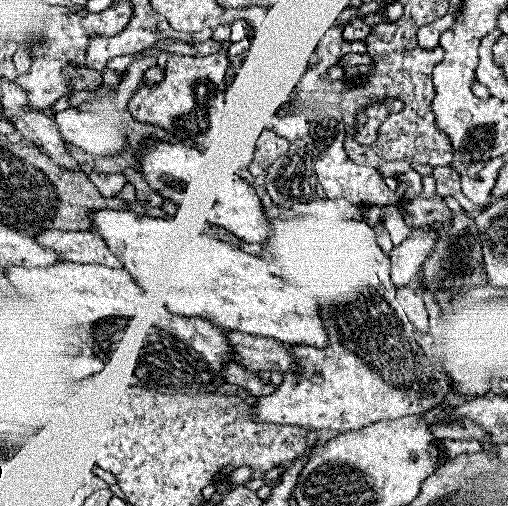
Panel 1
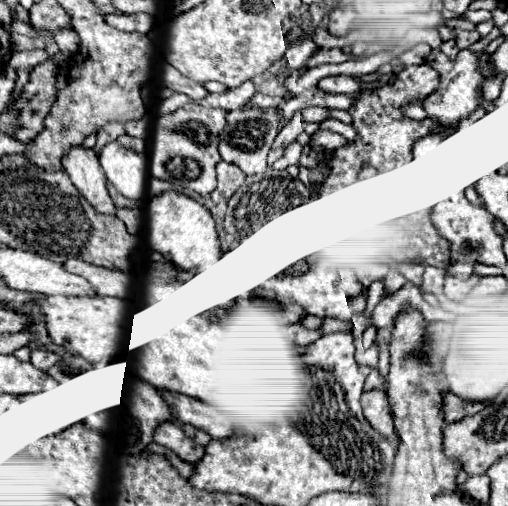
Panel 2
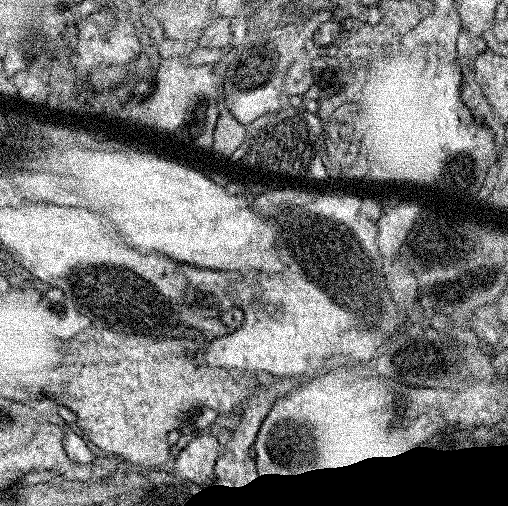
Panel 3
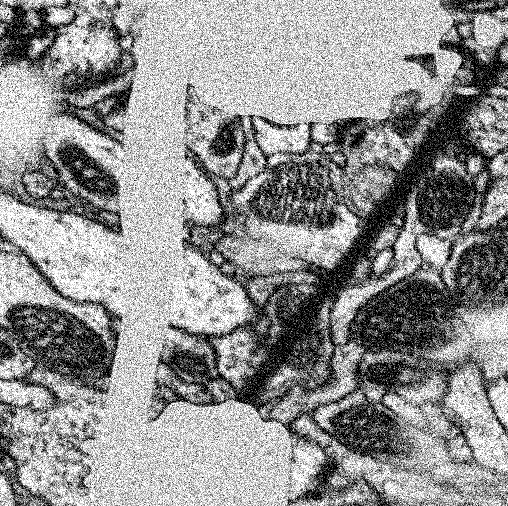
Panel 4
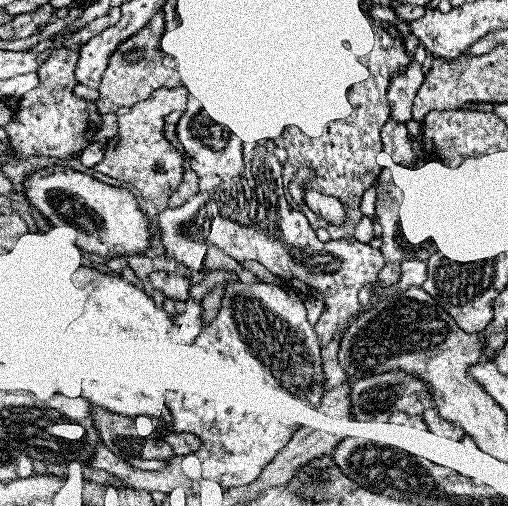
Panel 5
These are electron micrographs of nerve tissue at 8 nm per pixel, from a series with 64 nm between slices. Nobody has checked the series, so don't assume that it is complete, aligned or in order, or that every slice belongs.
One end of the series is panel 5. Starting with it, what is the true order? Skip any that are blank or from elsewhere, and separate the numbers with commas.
5, 4, 3, 1, 2

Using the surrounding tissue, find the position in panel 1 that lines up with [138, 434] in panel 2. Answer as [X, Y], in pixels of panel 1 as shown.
[214, 378]

